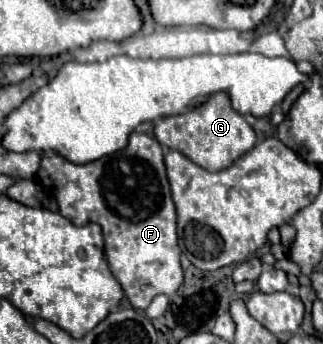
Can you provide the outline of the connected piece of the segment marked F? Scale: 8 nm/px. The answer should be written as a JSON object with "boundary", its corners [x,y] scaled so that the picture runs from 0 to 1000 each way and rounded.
{"boundary":[[[412,384],[399,395],[399,419],[387,436],[356,442],[344,453],[319,453],[276,477],[226,477],[183,448],[139,448],[115,506],[127,541],[139,541],[170,570],[183,616],[201,634],[214,634],[226,651],[294,645],[319,663],[325,756],[337,767],[337,785],[375,826],[387,866],[424,901],[449,901],[486,855],[529,860],[567,826],[567,779],[554,767],[563,727],[554,721],[548,651],[542,651],[548,628],[542,628],[542,593],[529,581],[529,547],[511,506],[505,453],[511,442],[480,401]]]}

